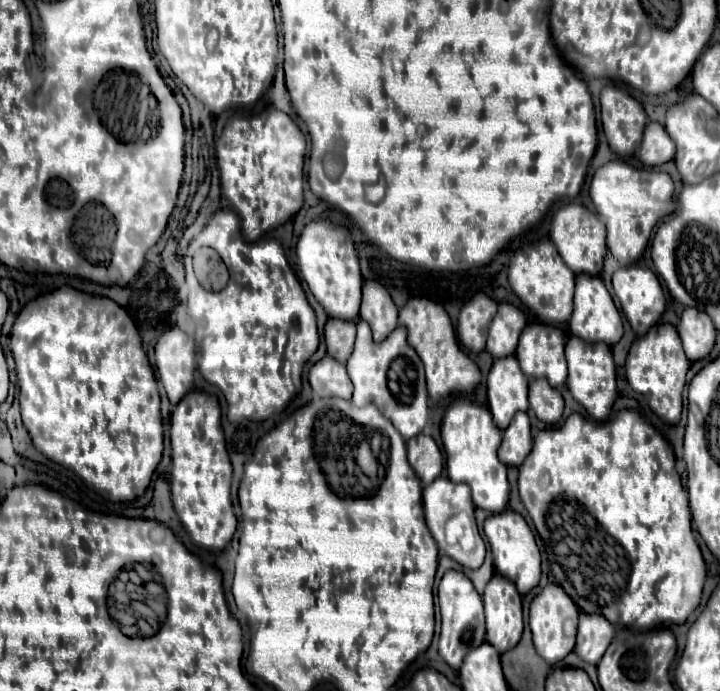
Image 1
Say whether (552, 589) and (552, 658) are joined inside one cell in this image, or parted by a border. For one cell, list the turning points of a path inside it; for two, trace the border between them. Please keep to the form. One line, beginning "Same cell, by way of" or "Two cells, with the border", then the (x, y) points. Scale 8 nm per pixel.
Same cell, by way of (556, 642)

